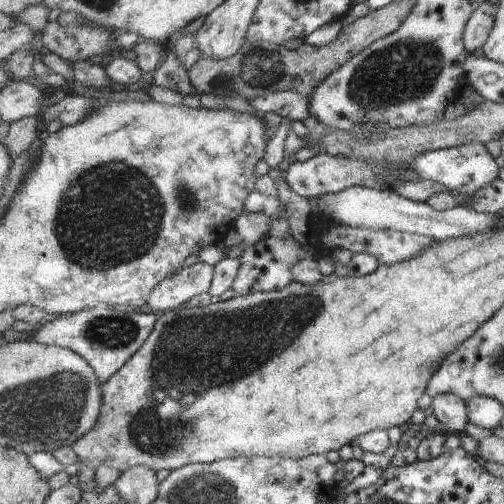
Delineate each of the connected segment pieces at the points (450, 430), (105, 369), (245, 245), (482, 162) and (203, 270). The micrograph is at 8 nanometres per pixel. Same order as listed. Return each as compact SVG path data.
M443 393L432 400L433 413L440 422L441 430L447 434L465 433L465 426L471 423L466 402L452 393Z
M102 306L63 315L35 330L31 339L43 345L58 345L78 353L89 362L97 377L105 384L146 344L157 324L155 314L117 312L115 308Z
M245 213L237 220L234 228L241 236L242 242L237 247L225 249L225 257L241 259L243 254L255 244L260 244L269 237L271 219L262 213Z
M470 143L456 148L440 149L419 154L410 162L408 171L417 173L418 178L412 180L428 180L445 187L454 196L475 197L483 188L500 179L500 169L495 158L480 143Z
M200 262L181 269L158 285L148 304L152 311L163 313L183 308L193 298L210 291L214 273L213 266Z

